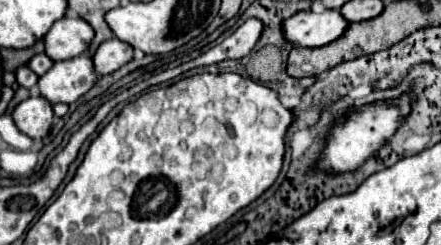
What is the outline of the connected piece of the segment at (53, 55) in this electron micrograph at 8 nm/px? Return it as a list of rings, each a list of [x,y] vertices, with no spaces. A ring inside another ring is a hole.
[[[61,18],[43,36],[45,54],[51,60],[69,60],[83,54],[93,40],[91,26],[81,18]]]

